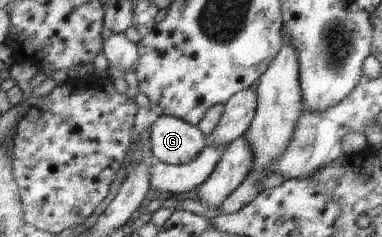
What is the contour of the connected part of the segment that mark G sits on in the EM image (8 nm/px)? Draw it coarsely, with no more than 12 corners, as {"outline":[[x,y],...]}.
{"outline":[[155,116],[152,152],[185,165],[208,147],[199,126]]}

